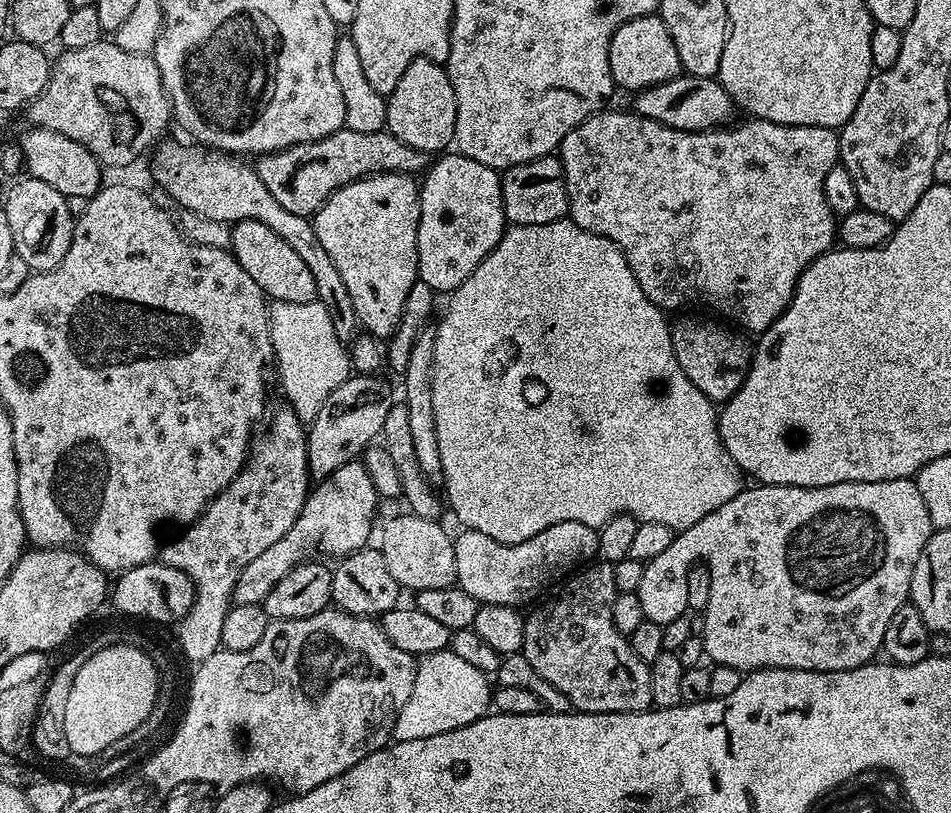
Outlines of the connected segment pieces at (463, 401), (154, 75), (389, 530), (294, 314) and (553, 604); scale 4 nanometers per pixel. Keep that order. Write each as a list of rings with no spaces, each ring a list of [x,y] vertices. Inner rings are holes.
[[[570,218],[546,222],[538,226],[517,224],[505,231],[498,246],[494,246],[494,250],[480,263],[478,270],[474,270],[474,274],[470,274],[470,278],[466,278],[466,282],[462,282],[462,286],[455,288],[447,300],[448,309],[445,310],[440,325],[438,325],[438,320],[434,328],[436,334],[434,344],[434,426],[438,426],[438,448],[444,470],[442,485],[444,484],[445,488],[443,491],[446,493],[446,504],[450,512],[453,512],[461,520],[461,525],[465,529],[486,534],[487,537],[494,538],[496,542],[516,544],[526,542],[527,539],[536,534],[541,534],[542,530],[554,526],[555,523],[582,522],[588,527],[599,530],[603,524],[610,522],[610,518],[625,512],[641,522],[662,522],[662,526],[683,530],[694,526],[694,522],[702,522],[702,518],[706,518],[706,514],[718,510],[718,506],[726,506],[726,502],[730,502],[730,498],[734,498],[742,491],[741,470],[734,462],[734,458],[730,458],[730,454],[724,449],[724,443],[720,441],[717,405],[710,398],[706,398],[706,394],[702,394],[702,390],[698,390],[698,386],[694,386],[694,382],[690,382],[690,378],[686,378],[682,366],[678,366],[678,358],[674,354],[674,346],[672,345],[670,320],[664,317],[667,315],[657,304],[650,302],[650,298],[646,298],[642,286],[638,286],[638,278],[634,278],[634,270],[630,270],[622,250],[614,242],[610,242],[604,236],[582,230],[582,226],[578,226]]]
[[[101,38],[94,42],[94,46],[64,50],[59,54],[61,56],[57,60],[55,57],[52,64],[52,76],[47,88],[27,105],[29,125],[54,130],[58,134],[66,134],[66,138],[82,142],[82,146],[90,149],[101,165],[108,167],[109,164],[112,168],[124,168],[134,163],[167,133],[164,131],[168,123],[171,125],[174,120],[172,103],[168,100],[156,61],[149,53],[130,54],[111,39]]]
[[[403,515],[394,517],[384,528],[382,551],[390,574],[394,574],[401,589],[412,588],[413,593],[453,587],[457,583],[453,533],[448,533],[440,520]]]
[[[272,300],[268,309],[270,318],[270,336],[274,353],[274,368],[280,371],[280,384],[284,387],[284,396],[289,407],[292,407],[296,416],[305,426],[310,426],[314,418],[318,418],[318,410],[342,386],[342,382],[350,375],[350,352],[334,332],[334,322],[330,322],[330,310],[322,306],[320,300],[310,302],[282,302]]]
[[[592,562],[577,571],[563,585],[564,589],[553,600],[545,602],[541,608],[527,613],[524,621],[524,647],[522,654],[550,682],[570,698],[573,709],[581,712],[646,712],[652,708],[650,698],[649,664],[642,662],[630,646],[628,637],[623,636],[614,626],[612,607],[618,595],[614,582],[612,565]]]

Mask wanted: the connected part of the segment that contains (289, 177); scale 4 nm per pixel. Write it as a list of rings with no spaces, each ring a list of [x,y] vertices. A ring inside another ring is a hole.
[[[343,127],[321,140],[295,144],[280,152],[265,152],[255,161],[254,167],[266,190],[274,194],[281,206],[286,206],[290,214],[311,218],[329,196],[350,182],[376,176],[379,172],[420,174],[429,164],[429,153],[406,146],[406,142],[390,131],[361,134],[359,130]]]

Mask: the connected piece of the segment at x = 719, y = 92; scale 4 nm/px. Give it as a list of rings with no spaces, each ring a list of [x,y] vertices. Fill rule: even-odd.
[[[681,74],[672,80],[655,84],[635,93],[634,111],[659,124],[665,124],[687,132],[707,132],[709,128],[728,126],[733,123],[734,105],[730,94],[720,85],[719,79],[710,76]]]

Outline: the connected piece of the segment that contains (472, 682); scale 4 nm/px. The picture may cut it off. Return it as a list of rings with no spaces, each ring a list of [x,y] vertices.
[[[451,650],[419,657],[414,690],[396,719],[395,739],[434,738],[434,734],[470,726],[470,722],[489,715],[493,691],[489,673],[470,666],[470,662],[458,658]]]

